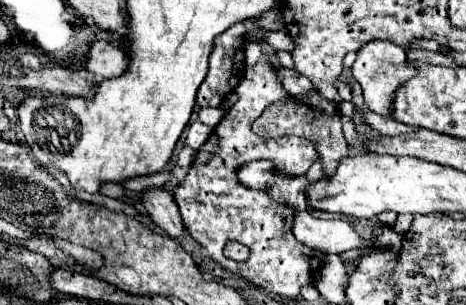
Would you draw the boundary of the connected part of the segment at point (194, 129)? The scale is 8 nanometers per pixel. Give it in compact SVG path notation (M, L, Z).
M196 119L196 121L190 123L190 129L188 129L188 135L186 135L184 143L192 149L198 149L198 147L204 145L204 141L210 137L210 133L212 133L212 127L208 127L208 125L204 125L202 121Z

